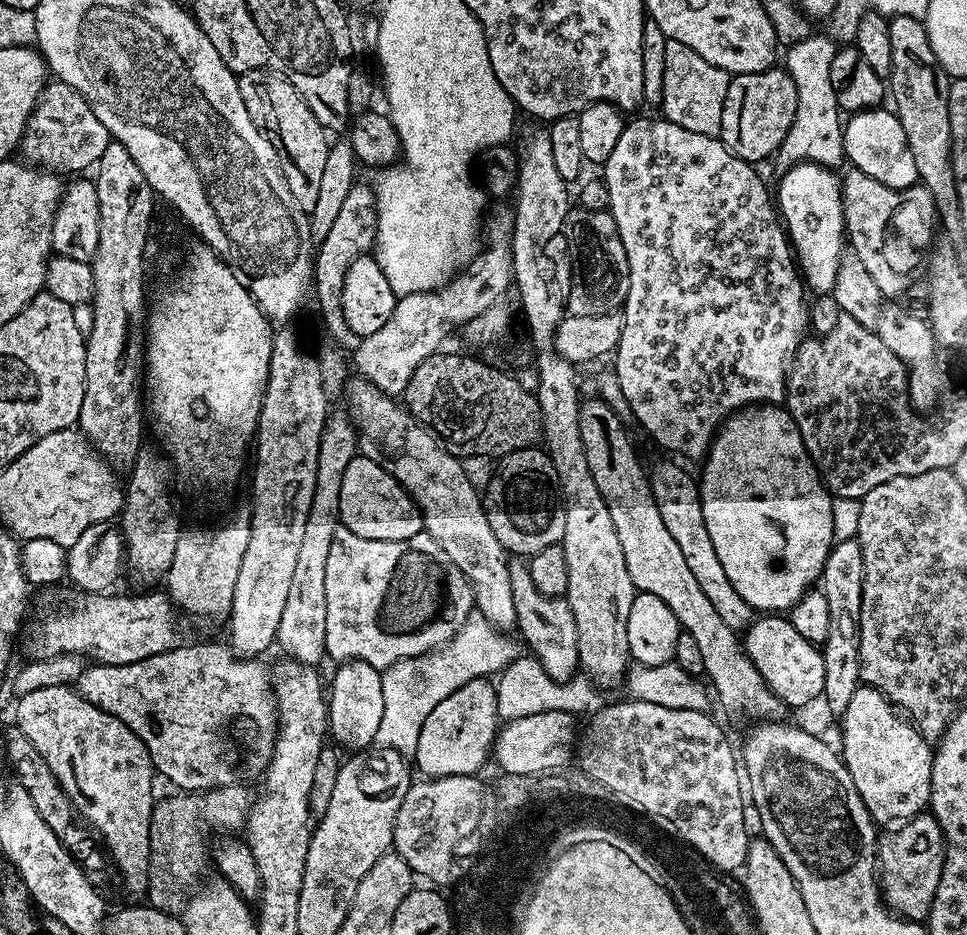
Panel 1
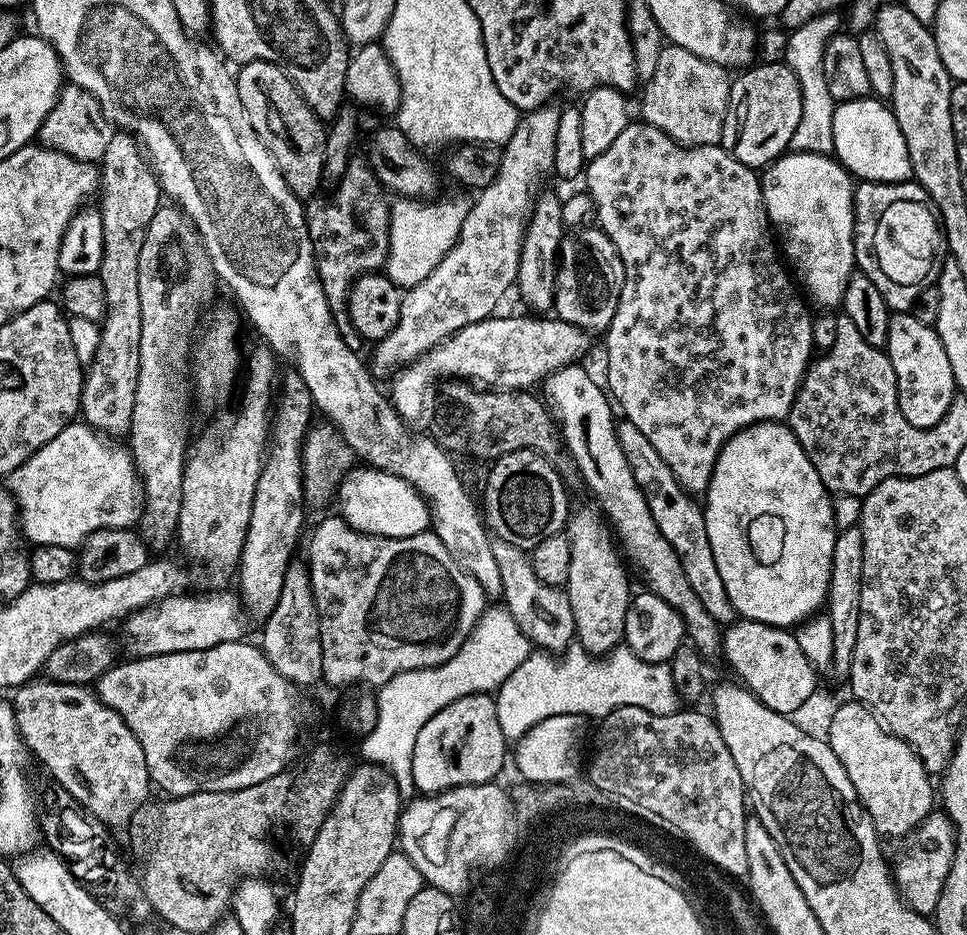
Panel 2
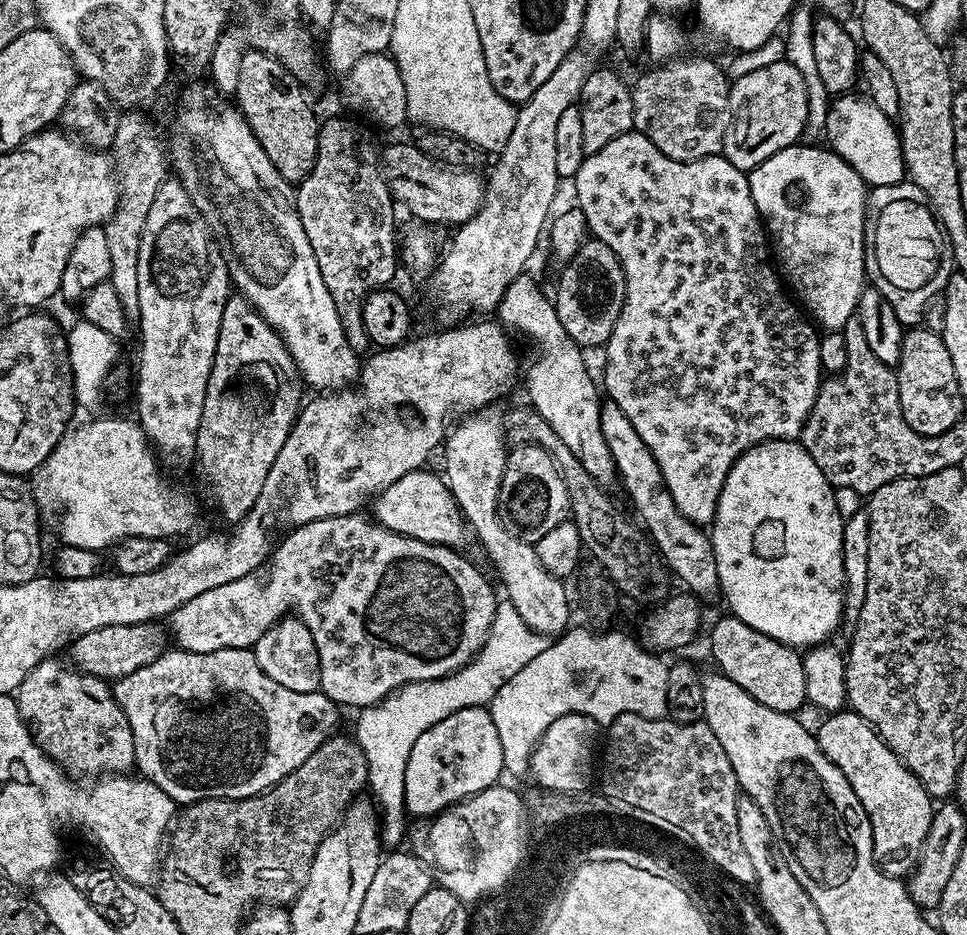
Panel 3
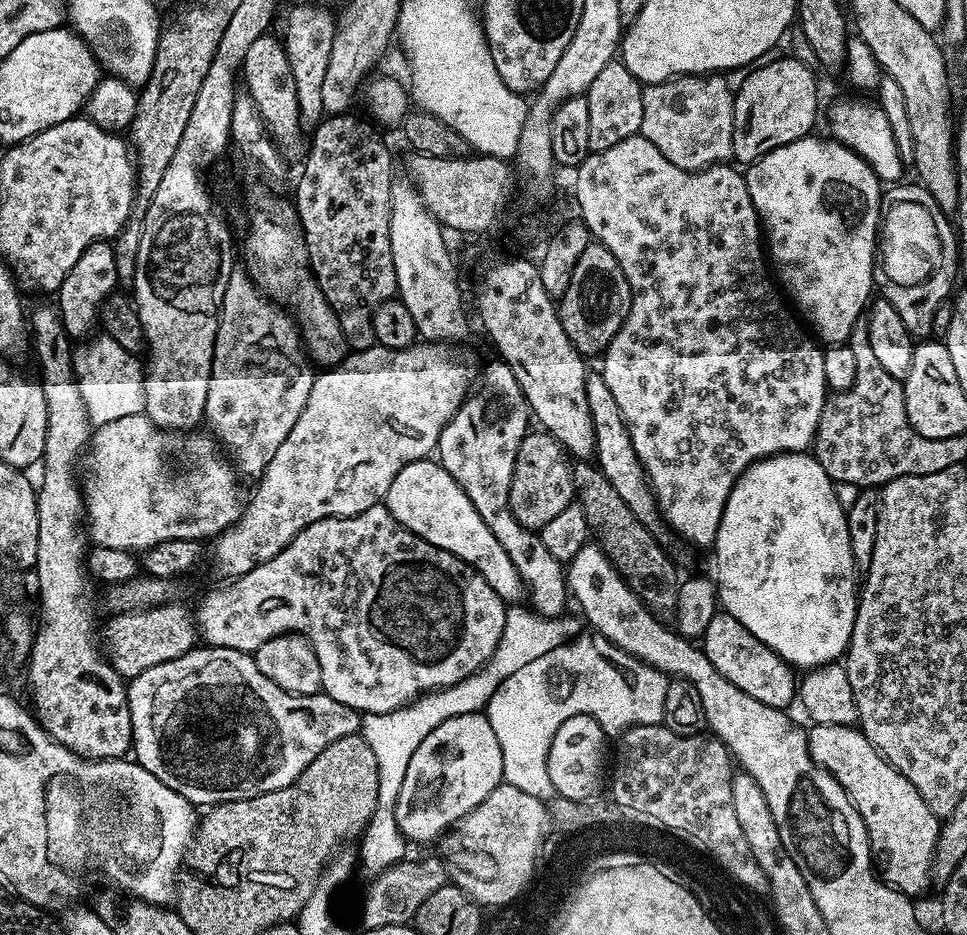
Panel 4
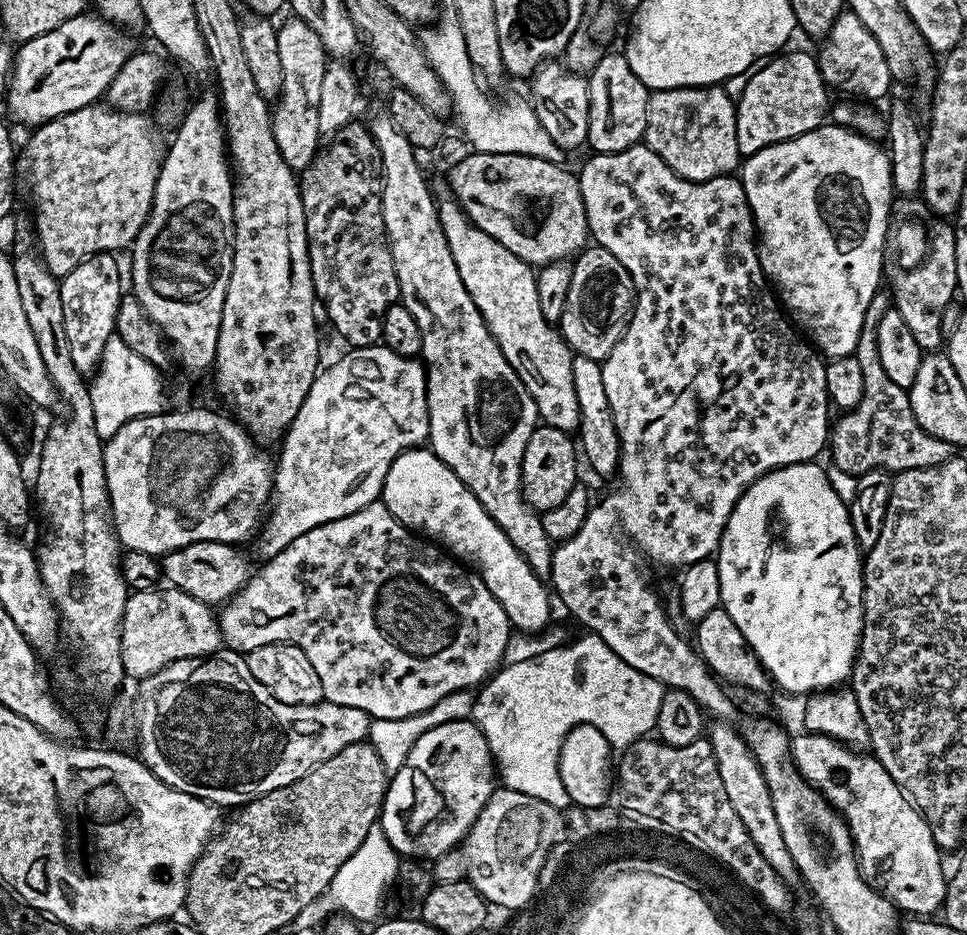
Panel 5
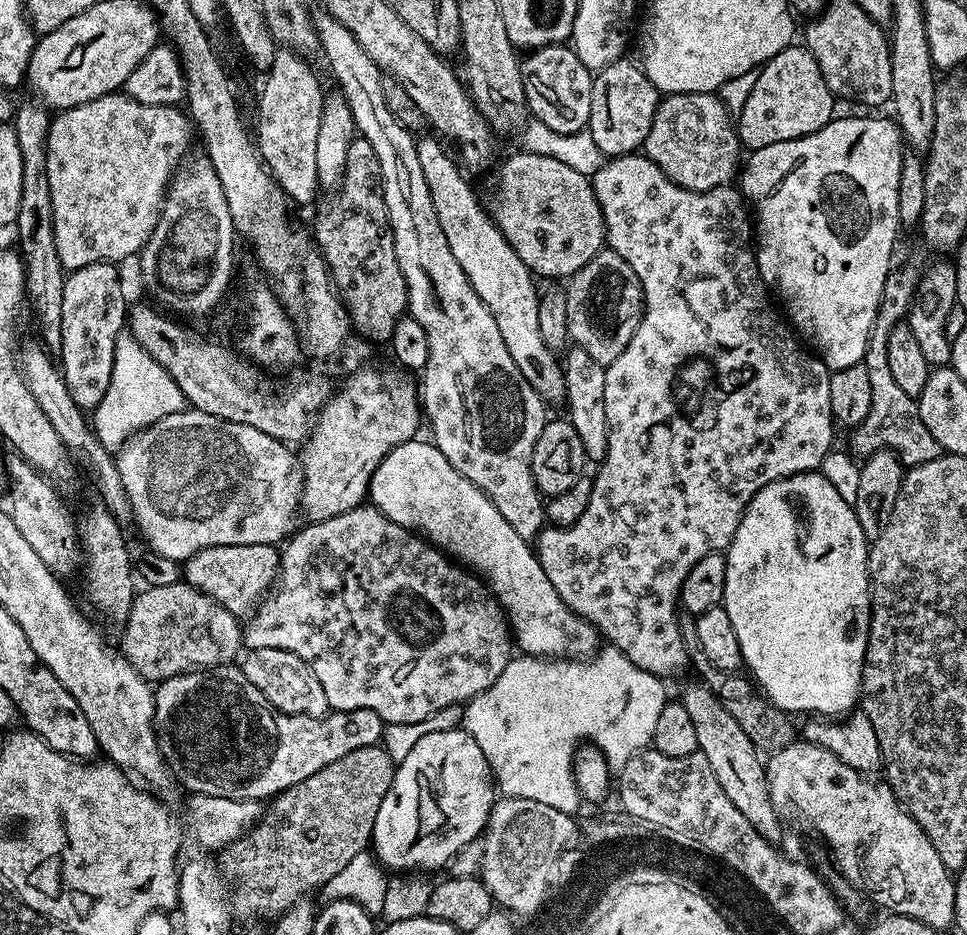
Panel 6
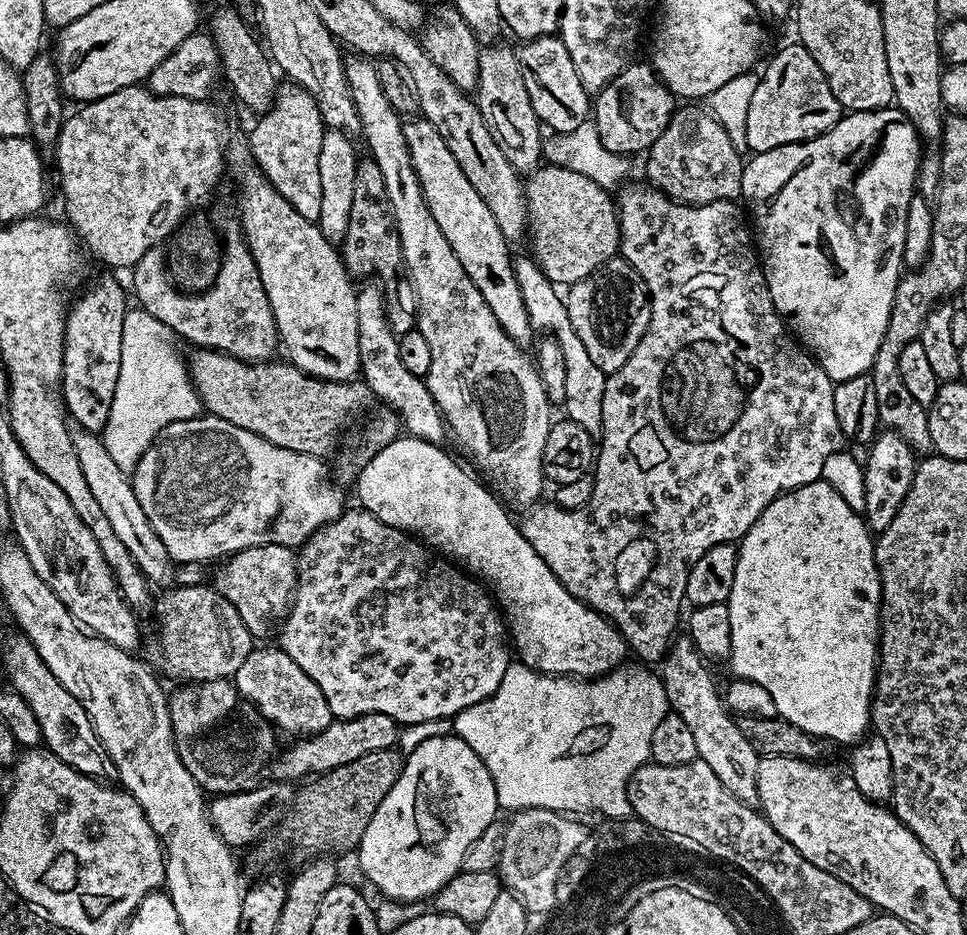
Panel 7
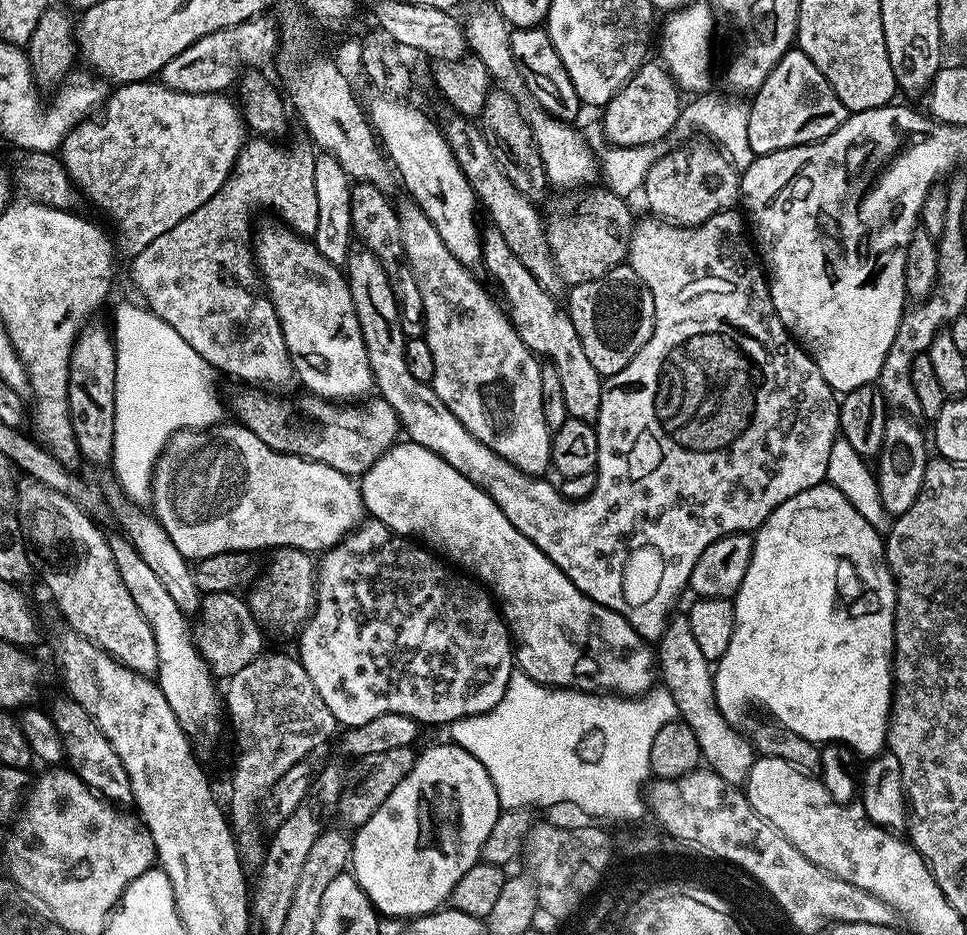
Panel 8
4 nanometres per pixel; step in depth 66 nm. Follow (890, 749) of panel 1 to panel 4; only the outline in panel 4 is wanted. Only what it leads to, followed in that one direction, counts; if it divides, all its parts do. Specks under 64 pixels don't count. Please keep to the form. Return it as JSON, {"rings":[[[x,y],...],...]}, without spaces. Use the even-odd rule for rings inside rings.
{"rings":[[[812,724],[807,729],[808,749],[819,768],[824,768],[840,783],[850,802],[858,810],[862,822],[868,831],[868,840],[872,844],[872,863],[874,871],[885,884],[897,888],[905,896],[919,898],[928,888],[930,873],[936,855],[936,839],[940,833],[941,817],[933,814],[922,802],[922,794],[882,758],[882,754],[866,738],[859,727],[851,724]]]}

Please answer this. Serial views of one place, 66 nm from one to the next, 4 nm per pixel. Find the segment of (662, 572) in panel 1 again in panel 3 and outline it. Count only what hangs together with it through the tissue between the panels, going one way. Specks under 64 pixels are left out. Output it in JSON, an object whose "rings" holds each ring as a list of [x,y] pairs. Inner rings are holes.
{"rings":[[[525,274],[514,278],[498,307],[499,323],[513,333],[521,332],[541,352],[541,356],[528,368],[527,403],[538,414],[542,414],[546,422],[550,422],[554,434],[566,442],[568,449],[578,454],[578,462],[586,466],[590,478],[605,486],[615,485],[618,480],[616,463],[614,458],[610,458],[610,446],[606,446],[606,438],[602,438],[601,389],[588,373],[585,353],[580,345],[573,342],[570,334],[566,334],[549,293],[547,296],[530,276]]]}

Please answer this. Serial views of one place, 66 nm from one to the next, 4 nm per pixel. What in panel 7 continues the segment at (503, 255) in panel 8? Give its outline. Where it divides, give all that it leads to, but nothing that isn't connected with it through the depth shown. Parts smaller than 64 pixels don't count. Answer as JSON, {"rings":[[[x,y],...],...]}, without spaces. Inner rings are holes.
{"rings":[[[513,259],[512,269],[516,275],[518,286],[522,290],[522,302],[526,302],[526,314],[530,318],[533,329],[548,328],[556,337],[562,350],[562,358],[566,360],[566,398],[562,405],[563,415],[569,420],[578,422],[582,430],[596,434],[602,426],[602,394],[606,390],[606,374],[594,366],[590,354],[586,354],[586,346],[582,346],[582,338],[574,334],[574,326],[570,326],[570,314],[563,295],[558,293],[557,285],[550,283],[546,274],[536,264],[535,259]]]}

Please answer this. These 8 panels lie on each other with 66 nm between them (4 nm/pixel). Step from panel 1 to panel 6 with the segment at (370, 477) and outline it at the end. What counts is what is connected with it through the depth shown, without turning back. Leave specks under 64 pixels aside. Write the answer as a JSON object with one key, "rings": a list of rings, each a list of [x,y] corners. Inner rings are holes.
{"rings":[[[407,440],[402,446],[390,450],[386,458],[382,458],[368,483],[371,507],[386,514],[390,522],[398,522],[398,526],[419,534],[453,561],[459,562],[465,569],[479,576],[503,608],[515,647],[523,655],[566,660],[578,660],[593,655],[598,648],[596,627],[585,622],[578,614],[574,614],[566,606],[566,602],[558,598],[558,590],[554,590],[550,578],[546,578],[546,570],[542,570],[533,545],[514,534],[510,522],[506,522],[506,518],[498,514],[494,502],[490,502],[490,498],[486,498],[486,494],[482,494],[478,486],[474,486],[465,476],[458,474],[458,470],[454,470],[454,466],[446,462],[435,443],[425,440]]]}

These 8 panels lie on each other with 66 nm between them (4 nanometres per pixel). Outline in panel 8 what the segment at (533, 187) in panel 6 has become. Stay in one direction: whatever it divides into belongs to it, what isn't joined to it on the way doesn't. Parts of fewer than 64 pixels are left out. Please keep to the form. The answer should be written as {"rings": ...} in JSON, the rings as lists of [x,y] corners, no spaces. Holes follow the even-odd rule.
{"rings":[[[607,187],[599,188],[601,189],[593,194],[592,201],[589,202],[585,212],[567,212],[566,209],[560,208],[552,217],[547,217],[548,245],[565,285],[571,286],[590,282],[594,278],[602,278],[602,274],[614,270],[628,259],[628,246],[632,242],[632,229],[634,227],[634,215],[632,216],[631,210],[628,209],[629,201],[623,196],[609,192]]]}

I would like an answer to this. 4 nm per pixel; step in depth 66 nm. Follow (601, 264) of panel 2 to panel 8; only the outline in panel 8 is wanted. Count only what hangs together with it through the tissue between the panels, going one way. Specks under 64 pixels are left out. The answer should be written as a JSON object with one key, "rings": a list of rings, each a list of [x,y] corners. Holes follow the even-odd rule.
{"rings":[[[619,264],[614,270],[602,274],[602,278],[571,285],[567,296],[568,317],[582,342],[582,350],[586,350],[586,358],[590,358],[590,366],[598,370],[601,378],[618,374],[618,370],[622,370],[622,366],[650,342],[654,330],[654,298],[646,282],[634,274],[631,264]]]}

